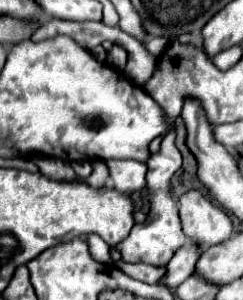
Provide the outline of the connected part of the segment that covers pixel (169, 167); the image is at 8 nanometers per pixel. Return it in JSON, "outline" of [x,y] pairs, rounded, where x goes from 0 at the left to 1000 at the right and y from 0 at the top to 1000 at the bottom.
{"outline":[[[700,413],[691,440],[667,467],[658,507],[642,507],[609,527],[601,627],[617,633],[617,647],[609,647],[617,707],[609,707],[593,747],[568,747],[560,760],[543,760],[527,793],[477,820],[519,873],[543,873],[543,880],[593,873],[617,887],[683,887],[700,873],[700,860],[724,847],[724,833],[765,813],[765,787],[741,760],[741,727],[733,727],[733,673],[700,647],[700,593],[749,547],[749,520],[716,480],[716,460],[724,460],[724,433],[716,433],[716,413]]]}

